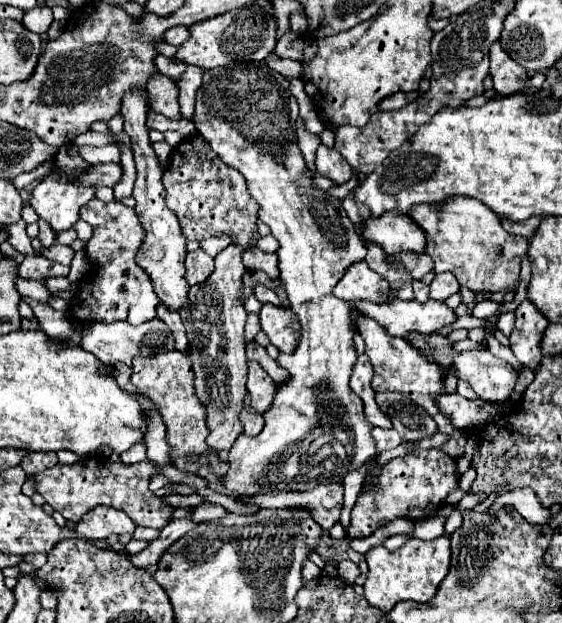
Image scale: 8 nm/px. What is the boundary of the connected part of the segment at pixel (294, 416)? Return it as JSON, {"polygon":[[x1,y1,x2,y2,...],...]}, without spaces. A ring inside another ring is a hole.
{"polygon":[[236,62,234,66,206,70,192,114,198,134,210,142,210,148,224,164,236,168,246,178,252,198,260,204,260,220,270,226,270,234,280,242,276,252,280,280,286,288,290,308,302,324,302,338,296,352,280,352,278,356,278,364,288,370,288,378,278,386,278,394,264,414,266,424,262,432,254,438,240,434,228,452,228,472,222,477,215,474,205,477,209,483,220,483,246,496,258,494,254,482,266,474,266,466,280,462,284,448,290,442,308,438,308,432,314,428,334,432,334,440,320,448,322,462,312,464,308,476,294,476,288,484,280,478,280,482,274,482,274,490,306,492,326,480,340,482,344,474,360,468,378,454,370,438,372,424,364,416,364,404,348,386,358,358,350,320,352,304,336,298,332,292,346,266,364,260,368,250,342,208,342,200,314,188,314,178,308,174,310,170,298,148,298,102,288,86,290,82,266,62]]}

